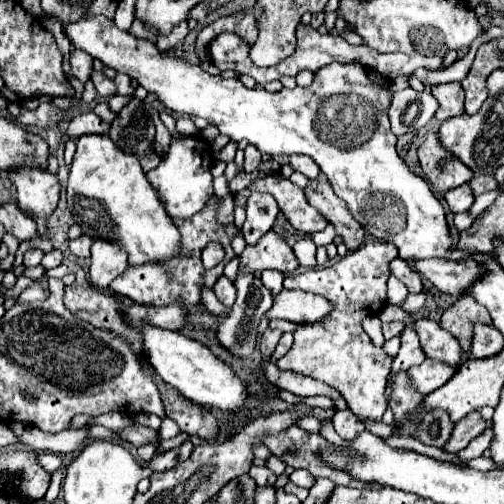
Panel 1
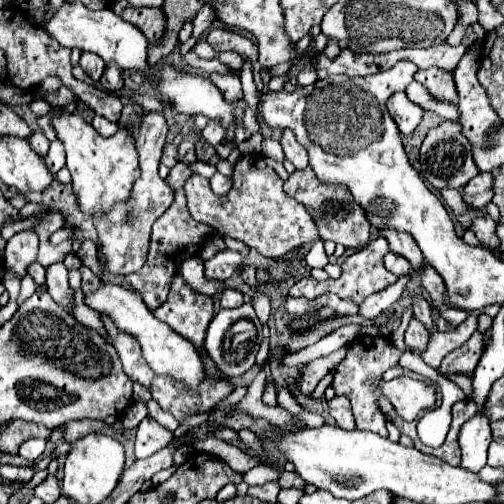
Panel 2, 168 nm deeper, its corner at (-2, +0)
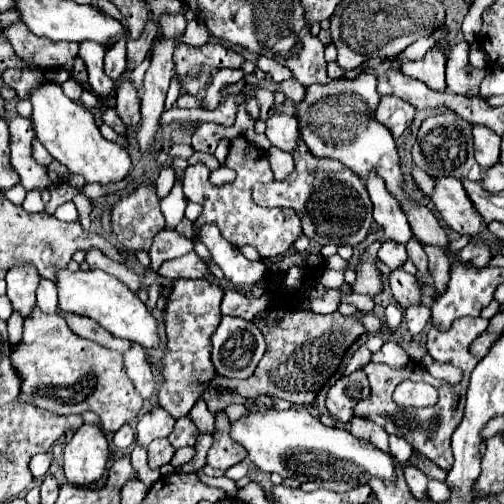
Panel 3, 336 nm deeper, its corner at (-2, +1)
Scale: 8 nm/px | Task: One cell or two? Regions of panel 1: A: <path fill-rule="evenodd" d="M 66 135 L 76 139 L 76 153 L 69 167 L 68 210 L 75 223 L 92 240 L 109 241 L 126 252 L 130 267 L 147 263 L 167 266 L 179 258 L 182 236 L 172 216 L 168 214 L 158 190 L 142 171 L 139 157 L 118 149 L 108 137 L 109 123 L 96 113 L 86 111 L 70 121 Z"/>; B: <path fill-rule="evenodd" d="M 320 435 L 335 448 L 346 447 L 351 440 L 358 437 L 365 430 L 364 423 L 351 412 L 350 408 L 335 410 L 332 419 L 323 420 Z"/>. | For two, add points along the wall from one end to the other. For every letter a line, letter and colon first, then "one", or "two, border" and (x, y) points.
A: two, border (106, 134), (85, 133), (76, 139)
B: two, border (331, 419), (333, 429), (349, 442)

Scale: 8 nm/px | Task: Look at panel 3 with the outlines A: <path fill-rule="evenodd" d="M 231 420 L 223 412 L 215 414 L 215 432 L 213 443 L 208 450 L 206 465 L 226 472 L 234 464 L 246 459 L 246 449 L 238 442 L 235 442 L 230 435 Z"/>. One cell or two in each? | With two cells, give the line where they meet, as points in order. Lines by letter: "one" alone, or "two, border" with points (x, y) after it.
A: one

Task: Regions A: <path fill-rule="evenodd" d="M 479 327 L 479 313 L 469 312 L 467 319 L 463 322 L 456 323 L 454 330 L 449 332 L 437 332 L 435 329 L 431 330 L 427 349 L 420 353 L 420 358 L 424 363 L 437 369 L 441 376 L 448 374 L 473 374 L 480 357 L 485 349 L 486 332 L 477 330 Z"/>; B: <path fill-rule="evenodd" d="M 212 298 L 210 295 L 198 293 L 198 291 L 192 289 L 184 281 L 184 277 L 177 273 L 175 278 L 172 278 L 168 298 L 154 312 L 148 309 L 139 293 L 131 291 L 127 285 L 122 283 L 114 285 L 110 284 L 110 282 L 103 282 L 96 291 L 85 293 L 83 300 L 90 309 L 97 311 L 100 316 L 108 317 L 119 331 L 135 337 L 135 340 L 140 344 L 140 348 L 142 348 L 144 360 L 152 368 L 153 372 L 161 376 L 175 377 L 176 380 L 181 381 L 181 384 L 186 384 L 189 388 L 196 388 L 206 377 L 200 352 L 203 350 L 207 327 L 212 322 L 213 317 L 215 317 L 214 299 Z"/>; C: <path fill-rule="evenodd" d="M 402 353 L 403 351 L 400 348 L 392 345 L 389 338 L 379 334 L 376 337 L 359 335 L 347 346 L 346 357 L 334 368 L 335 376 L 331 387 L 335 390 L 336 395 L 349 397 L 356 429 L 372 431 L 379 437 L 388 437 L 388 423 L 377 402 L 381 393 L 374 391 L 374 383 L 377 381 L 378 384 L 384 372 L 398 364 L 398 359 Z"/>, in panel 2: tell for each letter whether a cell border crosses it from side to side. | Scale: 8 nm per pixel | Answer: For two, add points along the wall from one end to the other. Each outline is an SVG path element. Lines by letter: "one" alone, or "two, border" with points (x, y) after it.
A: two, border (477, 330), (452, 350), (440, 362), (437, 370)
B: two, border (152, 313), (183, 336), (199, 353)
C: one

